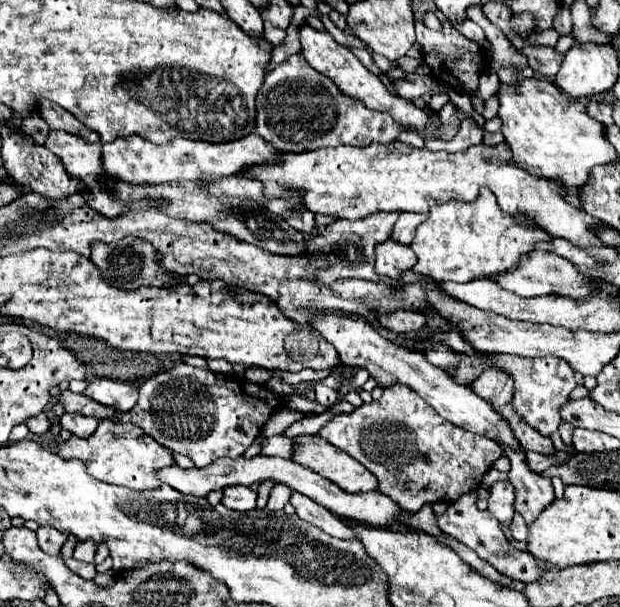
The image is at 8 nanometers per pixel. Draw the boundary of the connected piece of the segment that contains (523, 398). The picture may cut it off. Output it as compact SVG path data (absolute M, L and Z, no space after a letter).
M473 351L473 355L469 355L469 353L457 353L457 355L461 355L461 363L451 373L451 377L457 383L471 385L473 379L477 379L481 375L481 371L487 371L487 369L505 371L515 381L513 409L517 411L517 415L521 415L521 419L525 419L525 423L529 423L533 429L537 429L545 437L549 437L551 433L557 431L557 427L561 423L559 409L563 403L567 403L569 393L577 387L575 371L569 367L569 363L565 363L563 359L553 359L553 357L525 359L525 357L517 357L517 355L485 355L485 359L481 361L481 351Z

